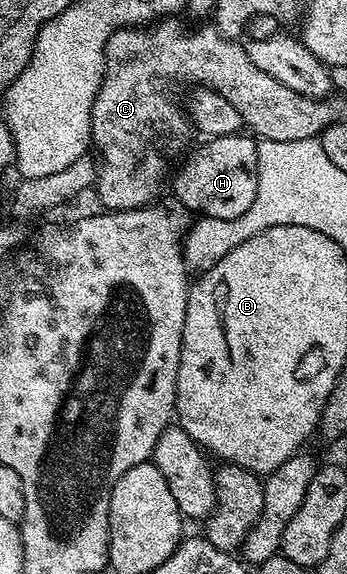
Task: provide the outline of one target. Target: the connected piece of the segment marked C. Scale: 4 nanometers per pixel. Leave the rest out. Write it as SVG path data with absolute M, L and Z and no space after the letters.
M165 17L147 29L121 29L109 37L104 47L104 80L98 89L98 97L94 97L91 141L98 156L94 193L100 198L104 211L129 211L149 206L155 200L152 198L160 191L159 184L164 178L164 182L169 178L172 159L179 160L185 154L184 146L194 136L194 128L181 104L179 107L171 103L160 92L160 82L167 75L189 79L192 85L203 85L219 93L226 101L230 101L230 105L234 105L234 109L238 109L244 118L244 127L260 139L298 141L317 138L317 100L299 95L294 89L274 81L270 73L262 73L262 69L250 61L247 50L243 46L239 47L237 40L220 36L215 25L196 25L193 31L187 31L178 20L176 17Z

